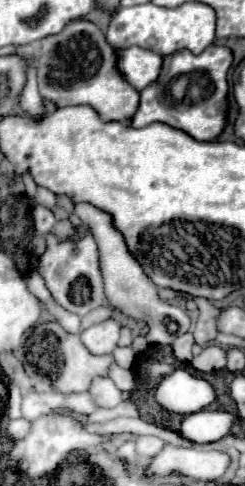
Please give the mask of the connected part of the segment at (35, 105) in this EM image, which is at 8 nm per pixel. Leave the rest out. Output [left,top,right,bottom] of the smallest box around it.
[21,62,45,118]

